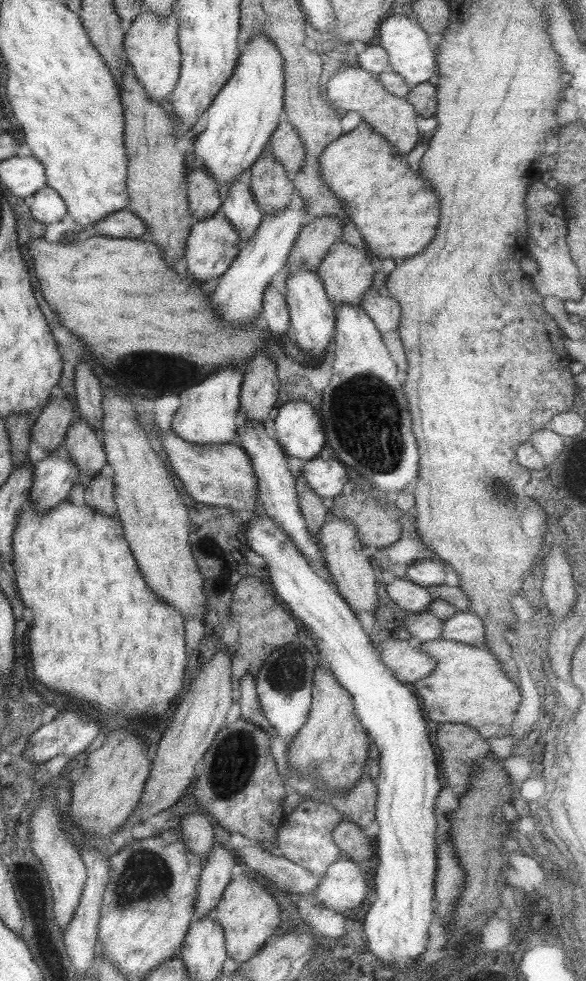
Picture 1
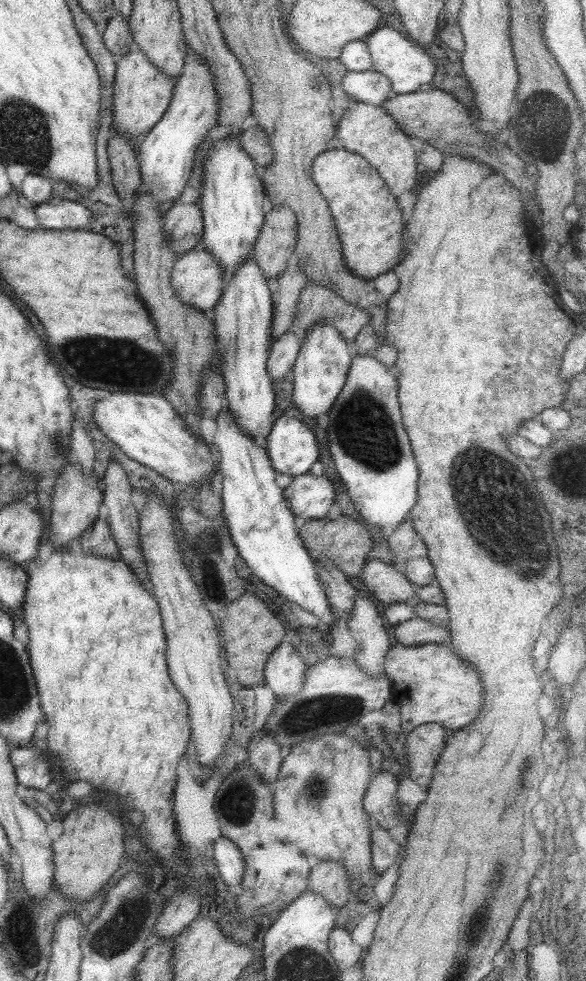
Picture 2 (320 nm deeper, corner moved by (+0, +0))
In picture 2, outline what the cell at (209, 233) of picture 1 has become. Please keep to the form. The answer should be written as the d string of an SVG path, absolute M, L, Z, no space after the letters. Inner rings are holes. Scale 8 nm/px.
M205 249L184 252L169 271L171 288L183 304L203 313L214 308L221 294L222 272Z

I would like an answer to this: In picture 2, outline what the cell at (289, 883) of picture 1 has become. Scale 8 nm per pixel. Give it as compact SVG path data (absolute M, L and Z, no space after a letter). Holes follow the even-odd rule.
M223 836L218 838L212 844L212 859L223 883L231 890L238 889L244 871L244 860L233 841Z

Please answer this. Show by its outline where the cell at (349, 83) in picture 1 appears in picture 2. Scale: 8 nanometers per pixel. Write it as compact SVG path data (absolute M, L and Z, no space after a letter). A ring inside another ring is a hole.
M356 102L354 108L344 111L336 123L336 136L347 152L358 154L377 171L389 192L399 198L403 192L413 192L417 189L422 174L417 171L415 151L410 137L401 132L397 125L384 111L382 105L361 104Z

